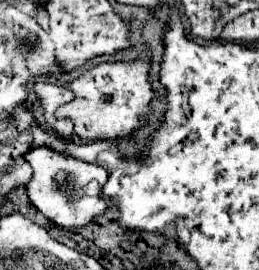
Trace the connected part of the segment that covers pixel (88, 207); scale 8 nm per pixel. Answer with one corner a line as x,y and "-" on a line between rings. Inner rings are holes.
36,148
24,156
34,170
34,178
26,186
32,204
54,224
72,228
84,226
94,216
100,216
108,208
108,200
100,196
100,190
108,178
108,172
96,164
86,164
70,156
60,156
48,148

